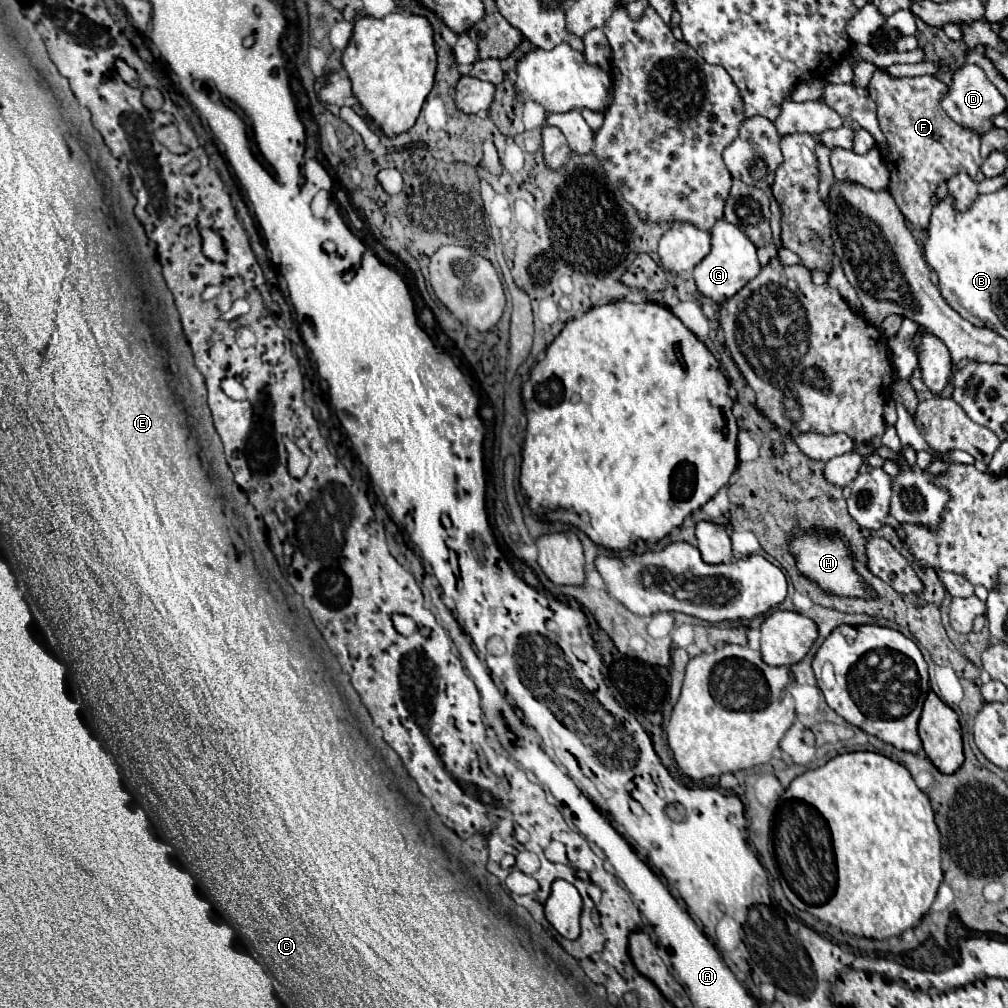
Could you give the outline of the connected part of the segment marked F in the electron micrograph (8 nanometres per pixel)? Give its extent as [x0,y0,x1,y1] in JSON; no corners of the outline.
[869,72,983,230]

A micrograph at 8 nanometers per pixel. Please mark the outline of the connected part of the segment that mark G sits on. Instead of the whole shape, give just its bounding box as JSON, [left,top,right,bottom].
[693,220,761,302]

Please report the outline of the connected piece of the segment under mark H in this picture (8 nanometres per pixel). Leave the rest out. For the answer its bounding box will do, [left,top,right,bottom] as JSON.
[791,534,873,596]

